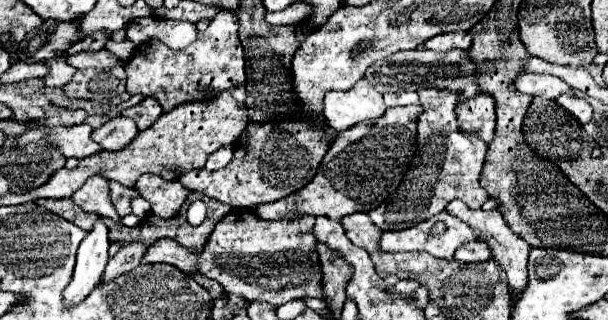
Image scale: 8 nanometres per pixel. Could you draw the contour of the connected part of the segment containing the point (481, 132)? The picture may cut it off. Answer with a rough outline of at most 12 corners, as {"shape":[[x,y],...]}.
{"shape":[[477,94],[455,106],[461,132],[495,138],[495,98]]}

